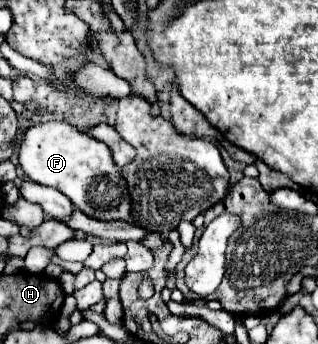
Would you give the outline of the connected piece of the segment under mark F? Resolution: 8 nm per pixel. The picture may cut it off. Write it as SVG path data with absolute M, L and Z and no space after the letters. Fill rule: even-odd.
M43 122L31 126L19 146L19 164L25 176L37 184L57 188L75 208L99 220L129 220L131 198L127 184L103 142L67 122Z

